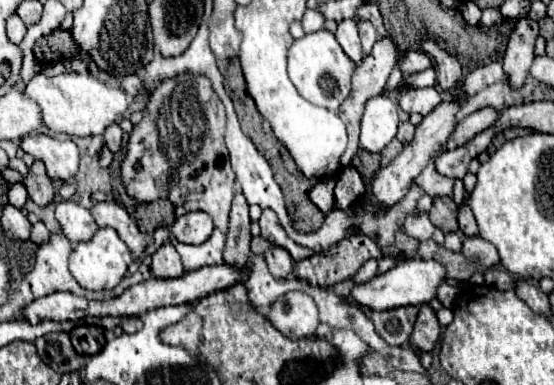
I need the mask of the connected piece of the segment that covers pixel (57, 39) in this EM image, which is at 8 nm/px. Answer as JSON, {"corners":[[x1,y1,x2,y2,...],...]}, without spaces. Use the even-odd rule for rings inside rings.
{"corners":[[52,30,52,32,46,36,46,40,48,40,50,50,56,52,56,54,60,54,60,58,68,58,68,60,72,60,72,58,82,56,82,58,88,60,88,56,82,54,80,46,74,42,70,30]]}

